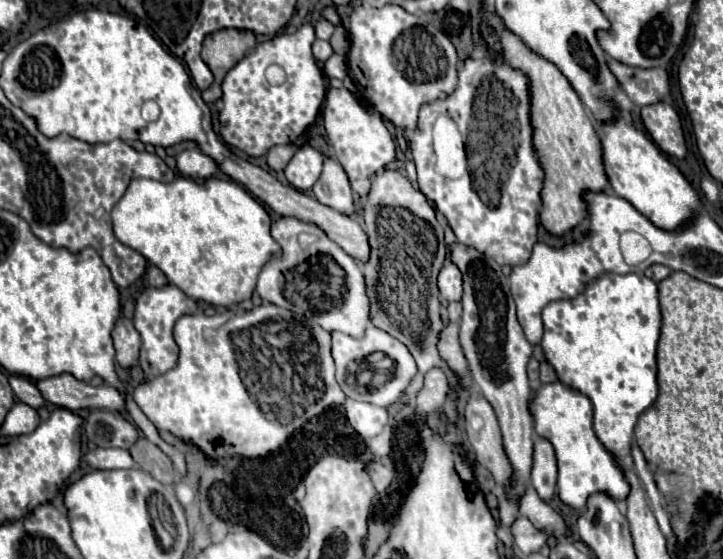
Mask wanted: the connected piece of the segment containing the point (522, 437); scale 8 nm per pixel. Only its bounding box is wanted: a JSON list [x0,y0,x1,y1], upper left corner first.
[451,245,533,527]

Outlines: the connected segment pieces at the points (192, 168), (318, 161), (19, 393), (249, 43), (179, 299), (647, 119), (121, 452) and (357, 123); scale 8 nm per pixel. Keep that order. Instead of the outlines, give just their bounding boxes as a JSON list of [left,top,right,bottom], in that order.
[[177,149,219,179],[285,145,323,191],[9,375,45,409],[201,29,255,87],[133,283,199,377],[641,103,687,159],[85,449,135,469],[323,87,395,199]]

